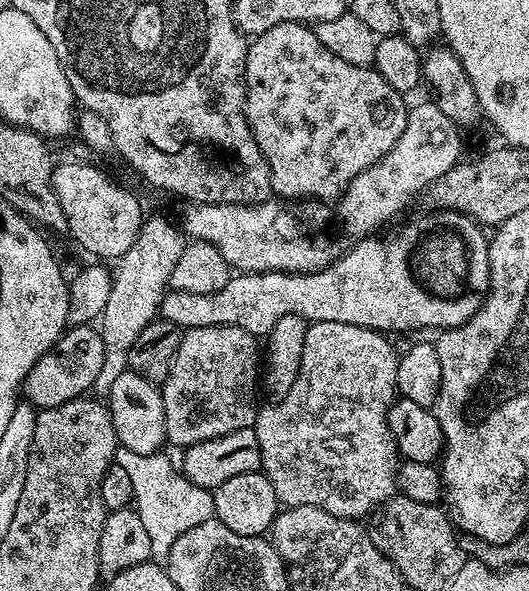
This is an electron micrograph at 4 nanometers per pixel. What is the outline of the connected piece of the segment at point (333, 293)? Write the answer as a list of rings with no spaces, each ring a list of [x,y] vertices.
[[[428,210],[389,232],[385,240],[370,234],[346,247],[337,259],[315,272],[241,272],[215,294],[166,291],[159,316],[181,328],[226,324],[239,326],[251,335],[265,338],[284,315],[299,315],[306,322],[343,322],[370,328],[373,332],[413,332],[416,328],[457,328],[477,312],[489,293],[489,240],[472,216],[448,210]]]

